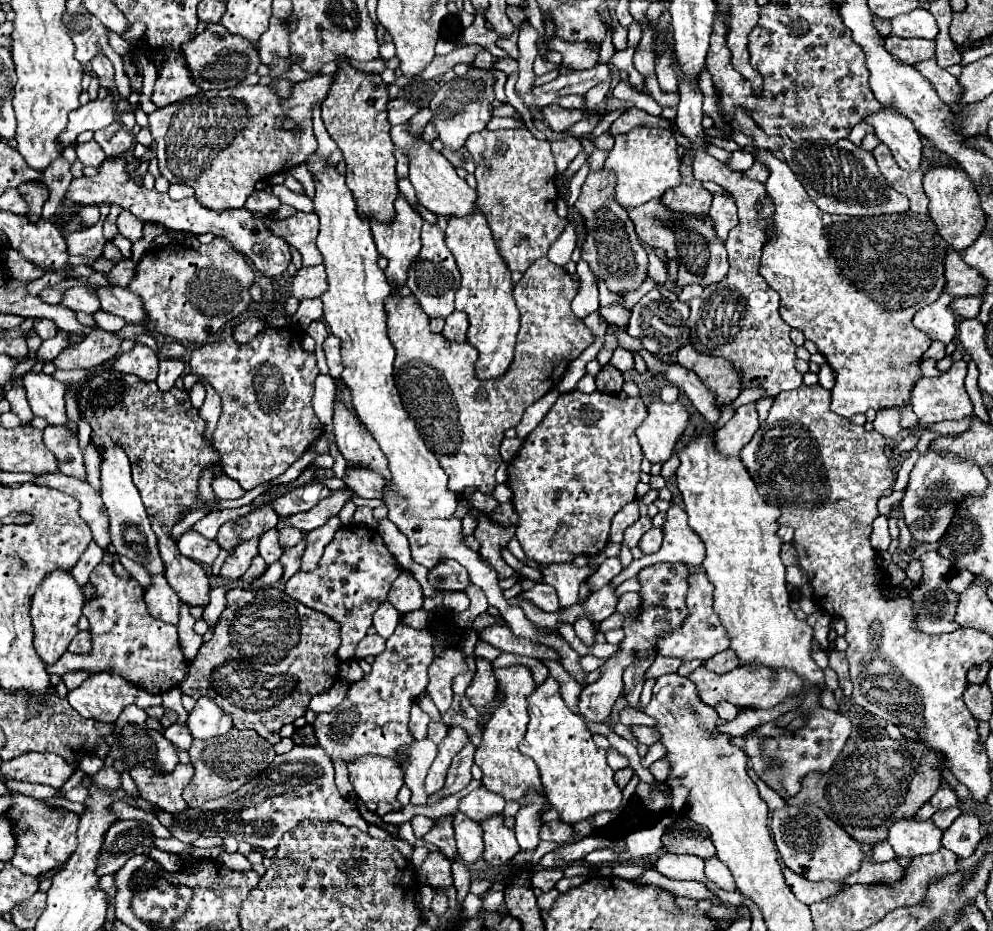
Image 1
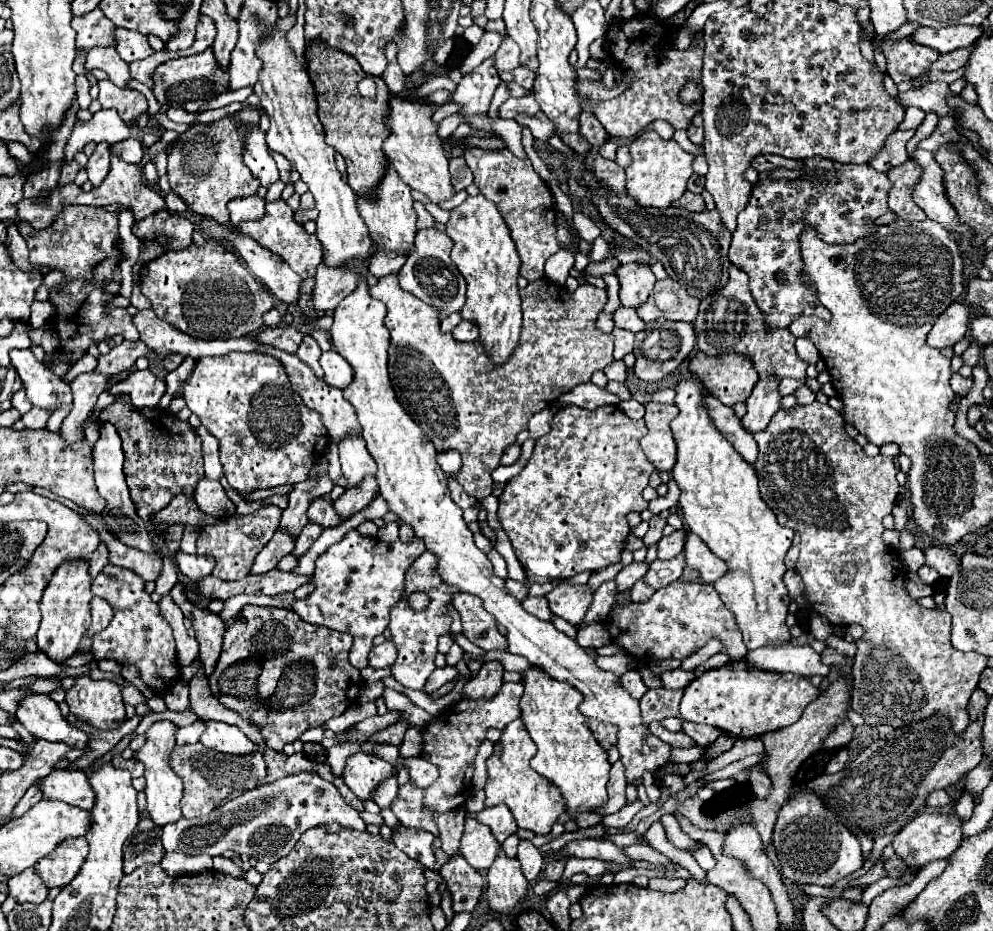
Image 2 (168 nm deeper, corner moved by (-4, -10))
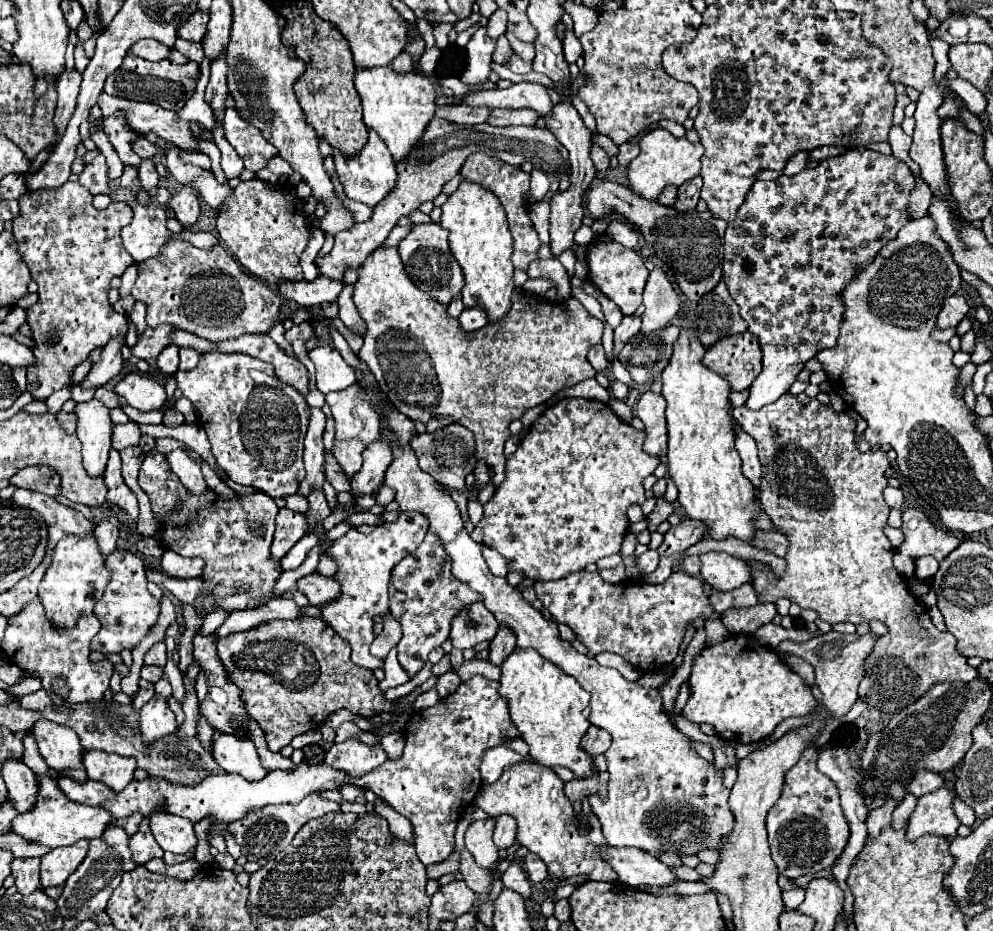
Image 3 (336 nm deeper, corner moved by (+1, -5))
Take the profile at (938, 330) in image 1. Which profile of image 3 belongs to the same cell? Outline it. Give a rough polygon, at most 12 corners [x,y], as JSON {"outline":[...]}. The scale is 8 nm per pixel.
{"outline":[[960,295],[946,299],[936,329],[958,327],[968,313]]}

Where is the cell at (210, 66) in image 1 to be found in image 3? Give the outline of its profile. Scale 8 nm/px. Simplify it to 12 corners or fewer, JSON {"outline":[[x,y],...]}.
{"outline":[[126,55],[104,89],[180,111],[194,95],[196,61]]}

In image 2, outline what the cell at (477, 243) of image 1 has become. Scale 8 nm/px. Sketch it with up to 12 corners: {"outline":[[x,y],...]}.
{"outline":[[497,206],[451,210],[463,320],[503,364],[521,334],[521,260]]}

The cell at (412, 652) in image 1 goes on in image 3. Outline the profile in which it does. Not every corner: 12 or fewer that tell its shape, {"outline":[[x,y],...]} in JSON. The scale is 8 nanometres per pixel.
{"outline":[[432,533],[394,567],[390,615],[408,677],[482,597]]}

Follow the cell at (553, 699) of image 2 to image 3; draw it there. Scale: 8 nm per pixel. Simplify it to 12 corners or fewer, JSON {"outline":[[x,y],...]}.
{"outline":[[534,649],[502,663],[500,695],[530,755],[596,773],[590,693]]}

